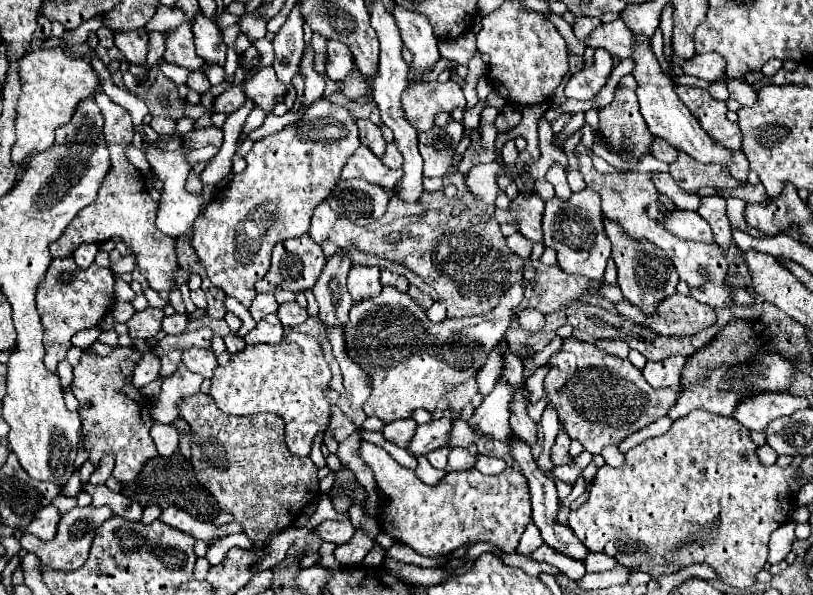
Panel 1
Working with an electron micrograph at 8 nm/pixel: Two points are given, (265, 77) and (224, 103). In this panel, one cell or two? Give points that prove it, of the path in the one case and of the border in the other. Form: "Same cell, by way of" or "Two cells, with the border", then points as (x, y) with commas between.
Two cells, with the border (247, 97), (243, 85), (255, 74), (256, 69)

